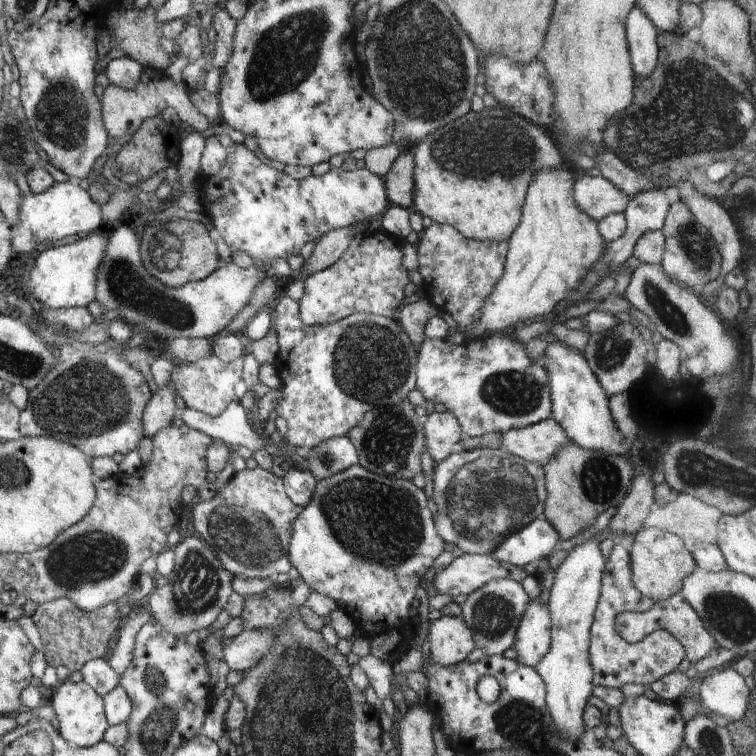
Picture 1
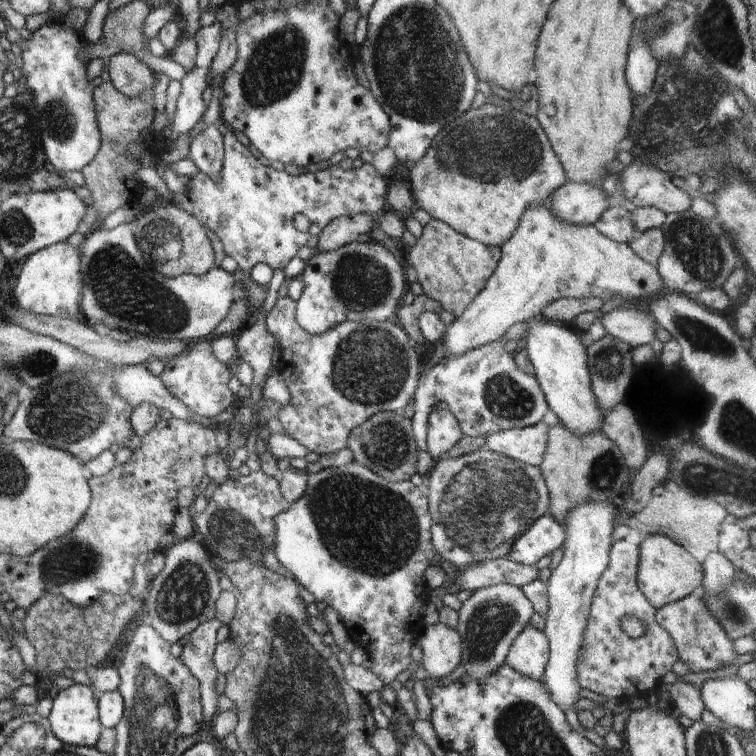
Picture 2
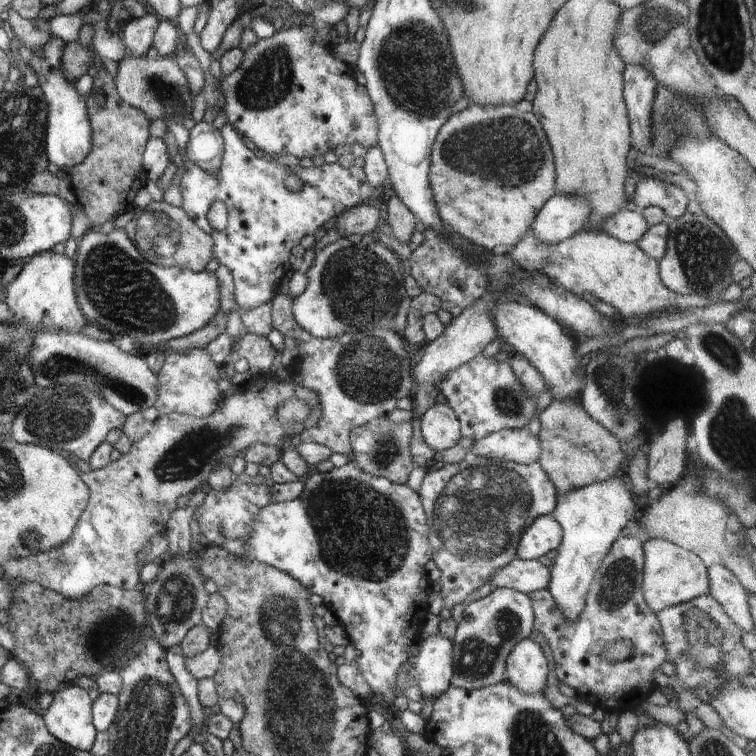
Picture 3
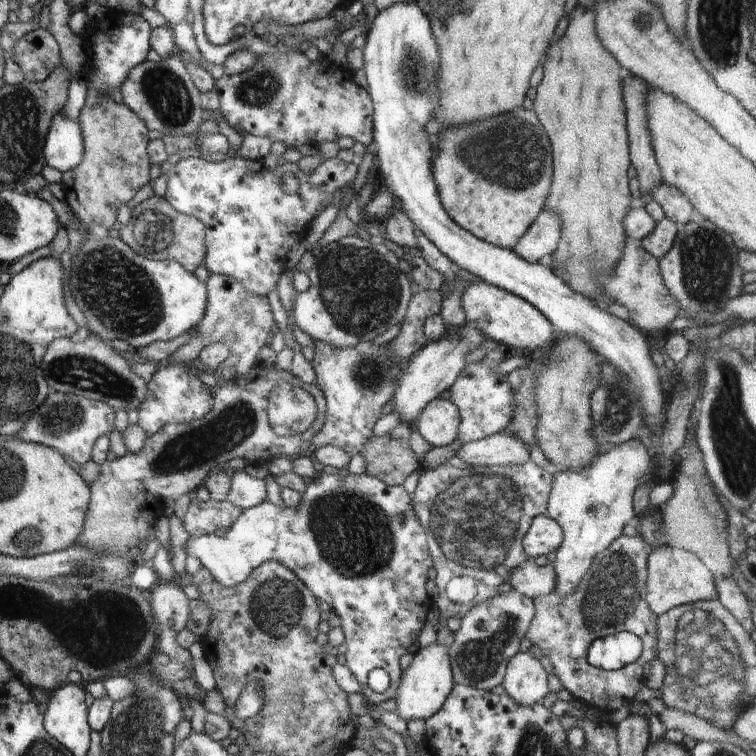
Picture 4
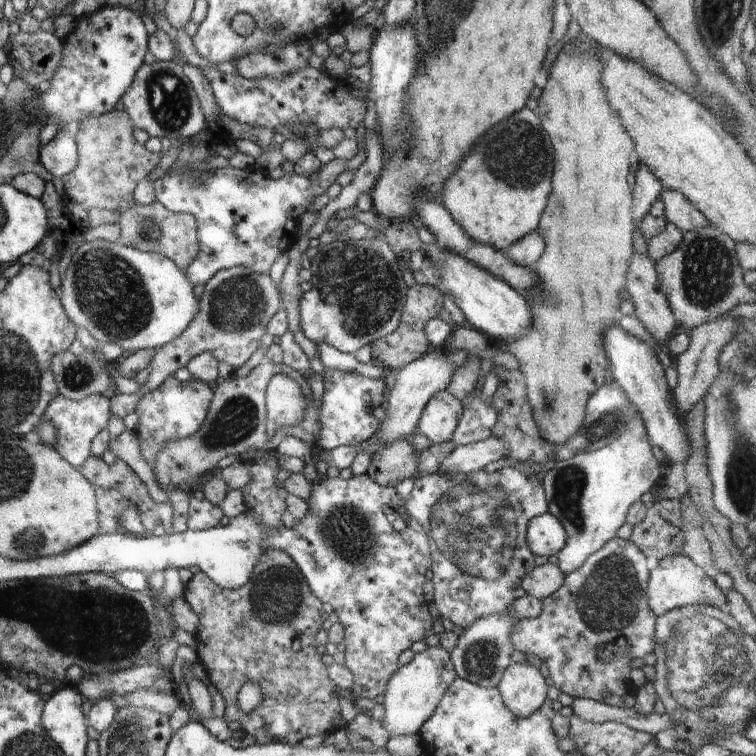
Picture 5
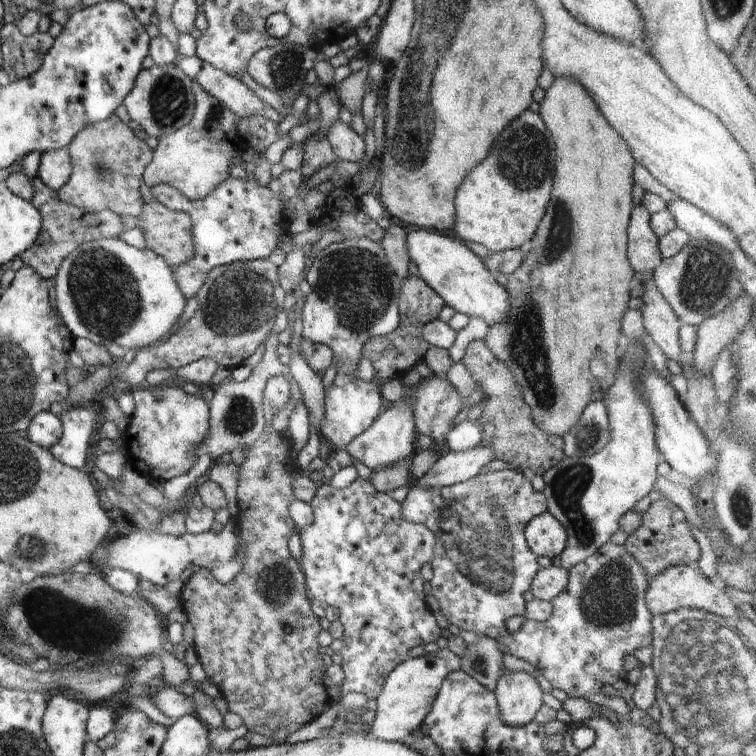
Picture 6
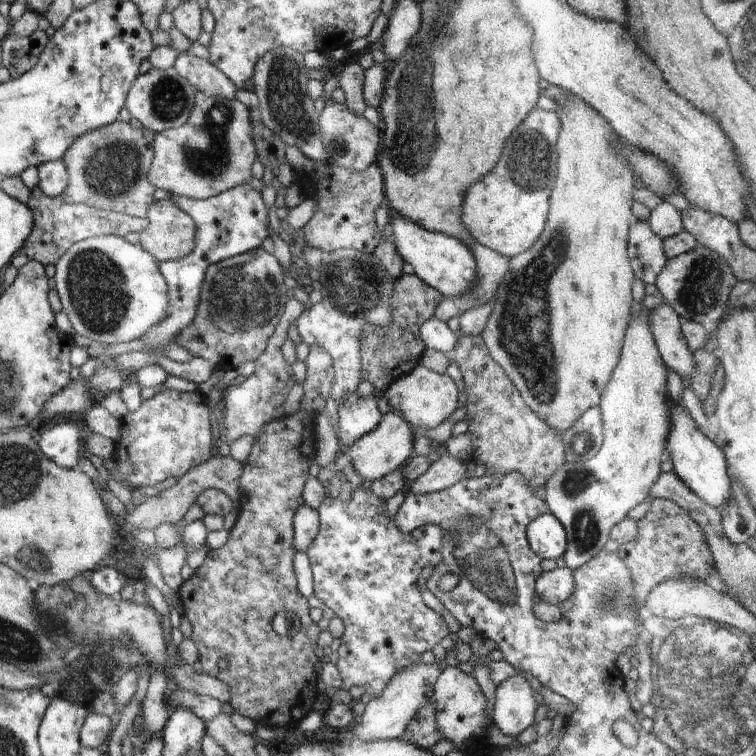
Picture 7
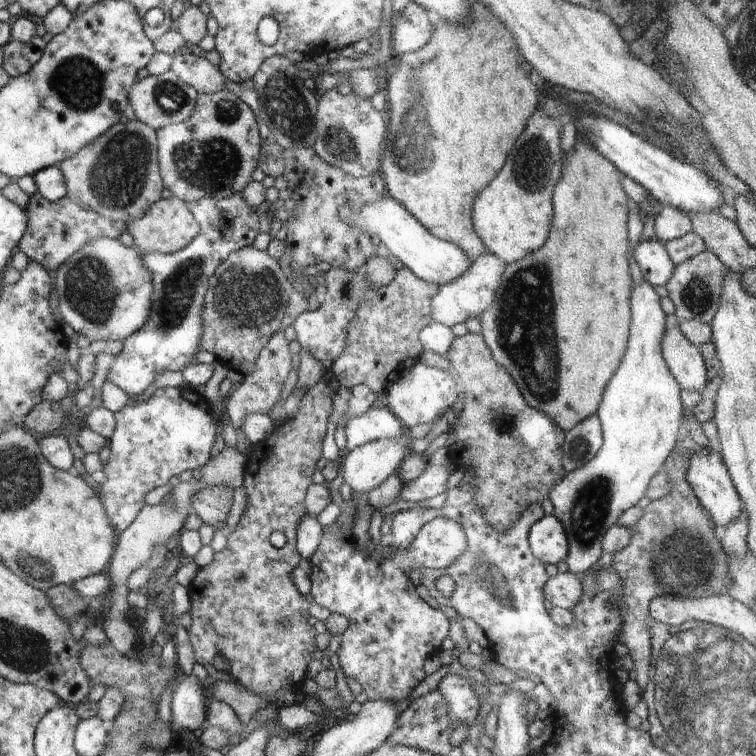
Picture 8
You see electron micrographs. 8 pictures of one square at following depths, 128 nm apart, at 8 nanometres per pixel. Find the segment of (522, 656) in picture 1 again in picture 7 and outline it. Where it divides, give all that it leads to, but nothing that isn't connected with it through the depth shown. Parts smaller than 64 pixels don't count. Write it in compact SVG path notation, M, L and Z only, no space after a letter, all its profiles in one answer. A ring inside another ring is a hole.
M521 673L497 686L491 720L510 740L534 722L534 714L540 704L533 690Z

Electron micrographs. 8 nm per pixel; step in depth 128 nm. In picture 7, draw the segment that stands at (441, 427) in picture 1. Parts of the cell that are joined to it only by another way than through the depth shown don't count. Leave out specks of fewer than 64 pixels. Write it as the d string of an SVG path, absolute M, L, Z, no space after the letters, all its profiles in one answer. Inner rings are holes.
M416 365L407 375L388 385L382 396L388 399L394 412L406 419L412 428L436 428L446 418L450 418L459 407L459 391L456 383L448 374L443 375Z

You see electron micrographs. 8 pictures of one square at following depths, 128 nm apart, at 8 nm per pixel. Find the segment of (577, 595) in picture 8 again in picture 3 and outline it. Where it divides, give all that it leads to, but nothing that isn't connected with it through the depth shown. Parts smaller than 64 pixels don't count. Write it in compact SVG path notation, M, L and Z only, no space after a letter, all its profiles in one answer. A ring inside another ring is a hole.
M516 557L500 568L487 582L490 586L506 587L528 595L532 591L546 589L550 577L550 568L542 565L540 561L536 559L522 560Z

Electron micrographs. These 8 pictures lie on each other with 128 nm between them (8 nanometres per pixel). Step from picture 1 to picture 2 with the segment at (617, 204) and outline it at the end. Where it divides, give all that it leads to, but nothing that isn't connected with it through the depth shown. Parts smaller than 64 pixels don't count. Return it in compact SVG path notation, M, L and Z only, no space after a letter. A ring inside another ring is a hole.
M566 182L552 194L556 218L576 226L594 225L609 208L611 191L584 182Z

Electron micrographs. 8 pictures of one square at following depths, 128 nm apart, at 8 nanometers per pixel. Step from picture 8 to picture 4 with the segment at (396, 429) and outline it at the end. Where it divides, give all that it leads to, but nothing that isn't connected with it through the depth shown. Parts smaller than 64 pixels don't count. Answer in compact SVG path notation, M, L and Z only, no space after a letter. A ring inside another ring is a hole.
M314 340L314 358L311 364L316 375L315 385L325 396L325 421L312 437L313 448L334 445L350 456L360 453L365 442L373 435L372 428L382 415L382 408L393 401L400 374L405 363L390 354L383 345L360 341L348 348Z

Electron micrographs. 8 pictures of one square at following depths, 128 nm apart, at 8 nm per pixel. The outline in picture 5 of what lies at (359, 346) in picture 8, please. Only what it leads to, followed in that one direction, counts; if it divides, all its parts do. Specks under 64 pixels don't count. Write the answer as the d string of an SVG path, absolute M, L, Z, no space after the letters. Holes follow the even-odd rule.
M418 283L409 287L398 328L395 328L391 335L386 335L370 344L373 362L384 366L387 371L398 371L430 351L432 346L426 336L425 326L431 318L438 317L443 307L442 300L443 293L436 287Z

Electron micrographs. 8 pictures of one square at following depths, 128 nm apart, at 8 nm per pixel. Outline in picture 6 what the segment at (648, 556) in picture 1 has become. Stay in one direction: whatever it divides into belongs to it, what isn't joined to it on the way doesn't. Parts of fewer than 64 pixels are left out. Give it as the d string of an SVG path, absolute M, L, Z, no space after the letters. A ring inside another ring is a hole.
M683 564L669 566L653 576L646 589L645 603L653 615L663 615L678 610L680 607L690 607L734 622L743 614L726 591L716 588L700 570Z

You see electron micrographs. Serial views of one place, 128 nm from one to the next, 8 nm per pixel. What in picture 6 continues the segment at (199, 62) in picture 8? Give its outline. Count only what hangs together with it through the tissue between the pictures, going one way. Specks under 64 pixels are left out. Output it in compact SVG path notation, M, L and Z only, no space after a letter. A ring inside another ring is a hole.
M180 55L176 63L192 82L197 82L239 119L254 115L264 116L267 103L262 101L262 98L238 77L226 74L197 56Z

